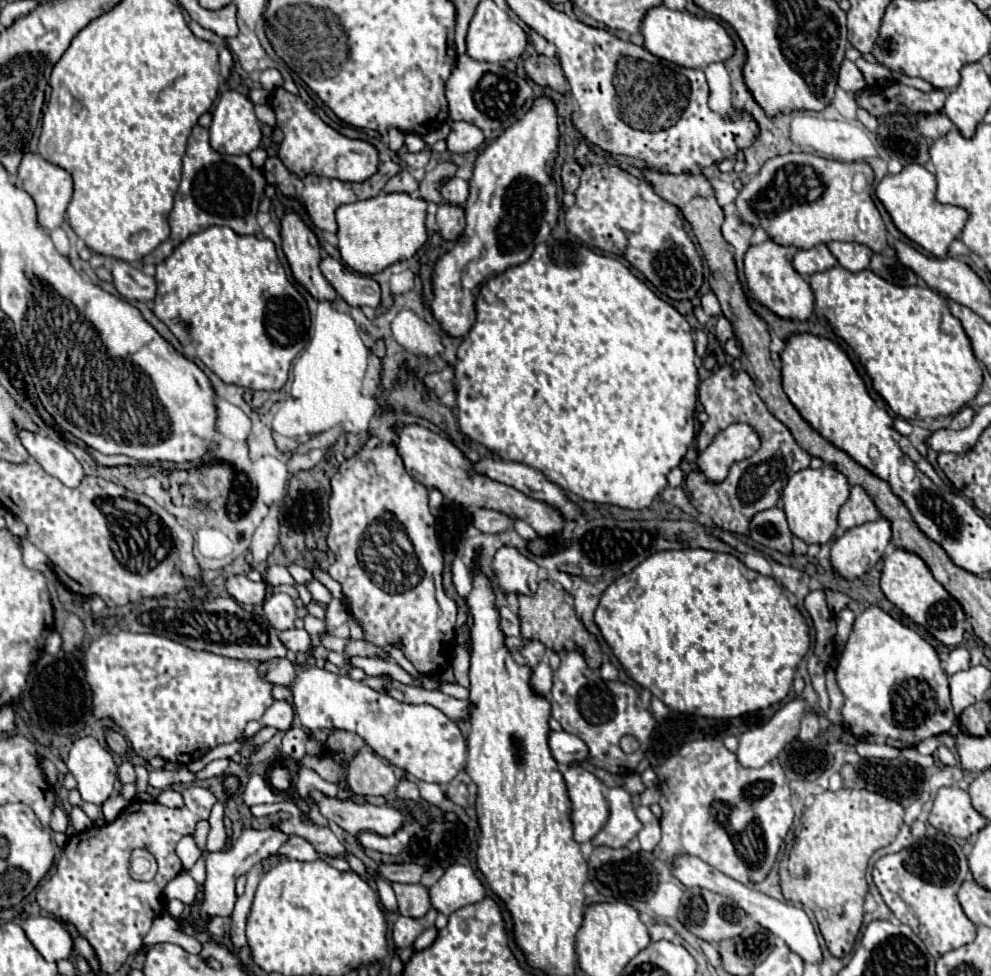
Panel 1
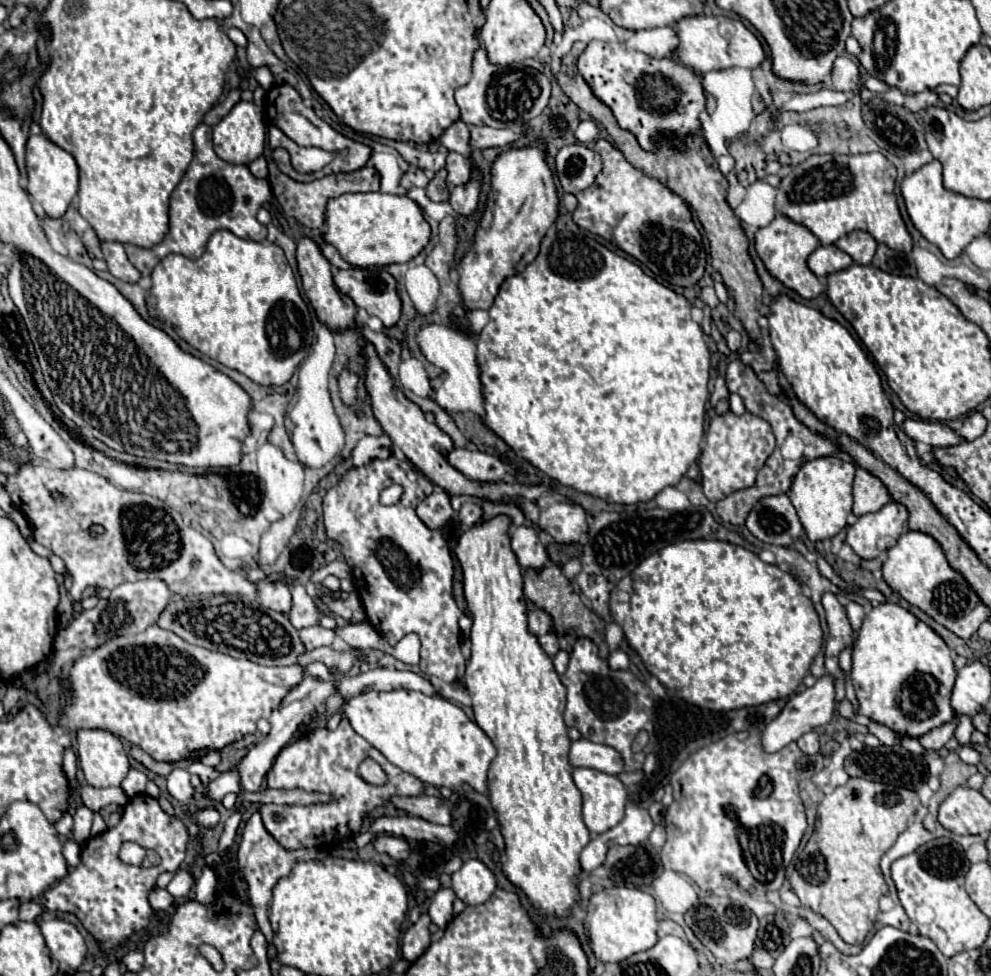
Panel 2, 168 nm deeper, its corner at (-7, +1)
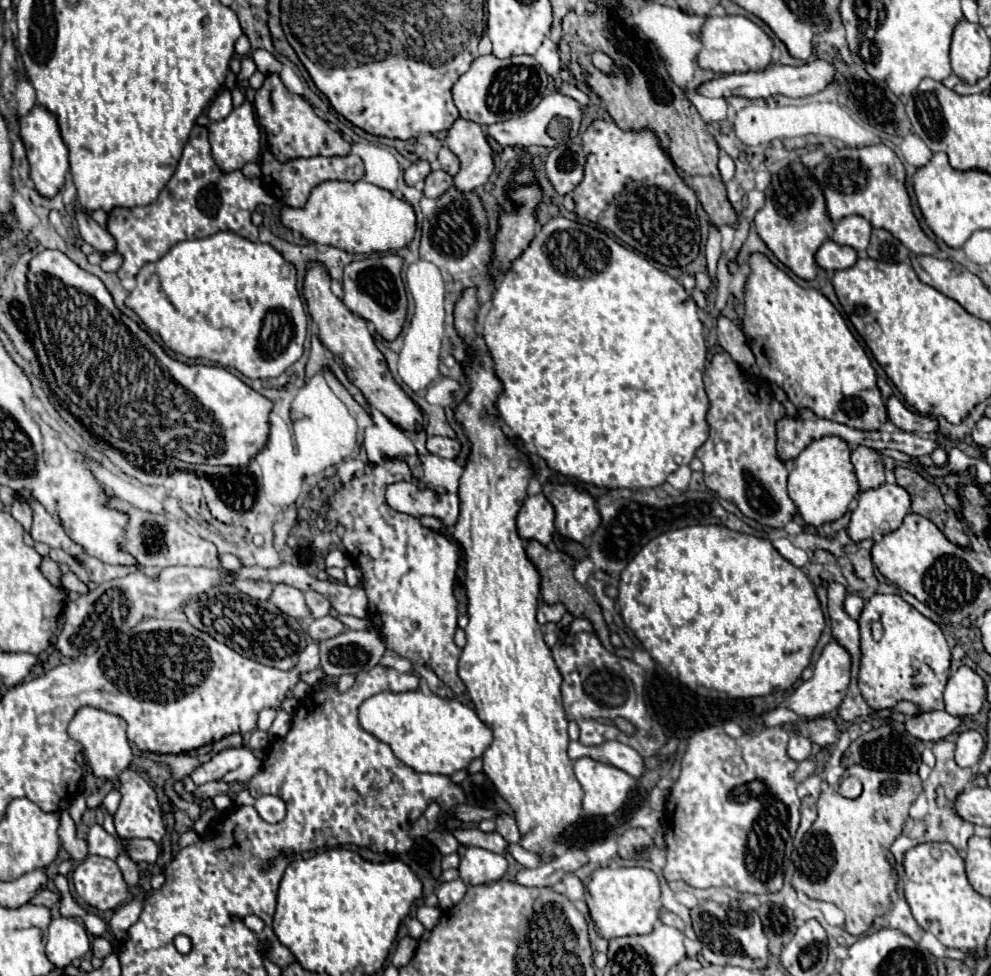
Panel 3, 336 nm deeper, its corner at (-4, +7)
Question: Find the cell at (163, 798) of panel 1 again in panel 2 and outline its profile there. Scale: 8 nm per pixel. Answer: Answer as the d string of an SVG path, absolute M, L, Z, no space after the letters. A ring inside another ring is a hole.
M210 808L210 810L198 810L196 818L198 818L200 824L204 824L208 828L214 828L218 824L218 820L220 820L220 816L218 816L218 812L214 808Z

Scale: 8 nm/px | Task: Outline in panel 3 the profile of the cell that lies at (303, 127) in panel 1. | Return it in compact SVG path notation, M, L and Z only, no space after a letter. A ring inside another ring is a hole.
M271 74L269 82L273 84L271 90L271 106L273 106L273 122L279 128L279 136L267 136L269 148L273 156L279 162L287 162L293 158L313 158L313 156L347 156L351 154L351 144L343 140L343 136L335 130L331 130L325 120L321 120L309 102L305 102L301 96L291 94L285 84L279 80L279 76Z

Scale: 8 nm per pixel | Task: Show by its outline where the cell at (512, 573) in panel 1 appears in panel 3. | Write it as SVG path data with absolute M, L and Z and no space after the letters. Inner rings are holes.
M543 494L529 496L517 516L517 532L521 540L539 540L543 546L553 536L553 506Z

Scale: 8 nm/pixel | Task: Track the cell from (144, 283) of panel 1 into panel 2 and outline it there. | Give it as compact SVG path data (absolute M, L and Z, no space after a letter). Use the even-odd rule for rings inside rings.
M102 240L100 242L100 250L104 254L104 260L108 264L108 272L124 282L138 282L140 280L140 274L138 270L130 264L126 252L124 252L124 246L120 242L108 242L108 240Z

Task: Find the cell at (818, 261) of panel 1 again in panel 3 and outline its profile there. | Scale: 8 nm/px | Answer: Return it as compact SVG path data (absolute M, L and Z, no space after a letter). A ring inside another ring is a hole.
M827 240L817 250L815 260L823 270L835 272L835 270L845 270L845 268L853 266L857 260L857 252L849 246L839 246L833 240Z

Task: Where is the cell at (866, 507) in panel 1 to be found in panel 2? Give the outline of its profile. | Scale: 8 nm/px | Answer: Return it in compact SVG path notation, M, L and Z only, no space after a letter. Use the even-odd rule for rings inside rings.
M858 466L854 478L854 514L862 516L880 510L886 502L890 502L888 488L868 470Z

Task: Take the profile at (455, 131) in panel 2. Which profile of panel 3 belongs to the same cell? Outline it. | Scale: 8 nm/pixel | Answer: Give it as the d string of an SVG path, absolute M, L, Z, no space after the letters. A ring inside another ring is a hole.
M459 118L447 130L445 144L461 160L461 170L453 178L455 188L459 188L459 192L481 188L493 172L491 146L487 144L483 128L471 120Z

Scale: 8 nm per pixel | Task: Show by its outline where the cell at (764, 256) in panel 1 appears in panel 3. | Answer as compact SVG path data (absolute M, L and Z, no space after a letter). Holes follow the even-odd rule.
M795 160L773 178L765 194L765 206L755 214L757 234L775 254L775 258L783 262L793 274L803 280L813 280L817 274L817 264L813 256L833 230L833 224L825 212L825 198L821 188L811 178L809 170Z

